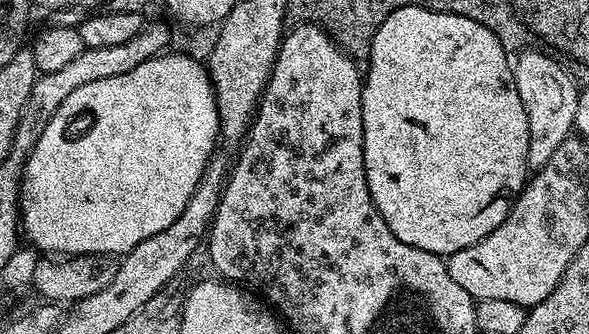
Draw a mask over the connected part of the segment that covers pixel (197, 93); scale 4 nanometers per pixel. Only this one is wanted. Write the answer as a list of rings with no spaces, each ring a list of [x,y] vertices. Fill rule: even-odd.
[[[161,54],[154,56],[152,59],[142,62],[138,66],[134,66],[134,70],[126,70],[126,74],[118,74],[114,78],[102,78],[94,82],[86,82],[86,86],[78,86],[78,90],[74,90],[74,94],[70,94],[70,98],[66,98],[66,102],[62,102],[62,106],[58,106],[58,110],[48,120],[47,126],[42,130],[42,136],[38,138],[38,142],[34,146],[31,156],[28,157],[24,164],[24,174],[20,178],[20,223],[22,225],[23,235],[29,240],[34,247],[40,251],[40,254],[63,254],[69,256],[114,256],[123,257],[124,253],[134,250],[138,246],[138,242],[146,242],[146,238],[150,238],[154,234],[158,234],[162,230],[166,230],[166,226],[170,226],[170,222],[174,222],[174,218],[178,218],[178,214],[182,214],[182,210],[186,210],[186,206],[190,202],[190,198],[194,194],[194,190],[200,184],[202,174],[206,170],[209,160],[212,159],[217,151],[216,144],[220,140],[220,115],[216,109],[216,95],[212,89],[212,80],[208,76],[207,67],[201,61],[195,60],[191,54],[184,56],[168,56],[169,54]],[[89,112],[92,115],[92,125],[85,130],[81,136],[67,136],[68,127],[71,126],[72,120],[76,120],[79,116],[84,116]]]

